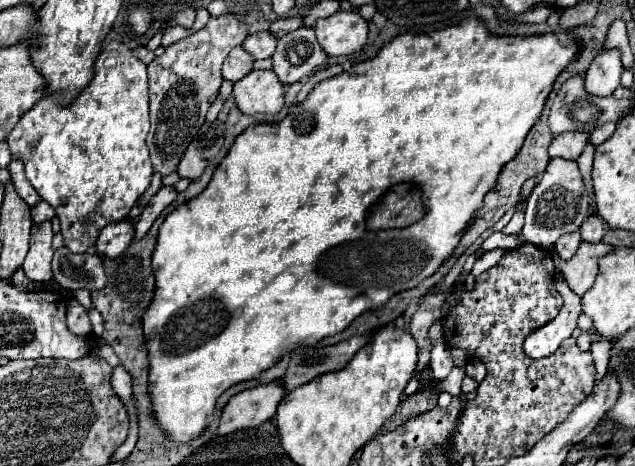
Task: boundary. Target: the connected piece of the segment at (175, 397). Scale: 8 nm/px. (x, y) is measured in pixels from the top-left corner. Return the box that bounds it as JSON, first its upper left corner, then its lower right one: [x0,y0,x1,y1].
[142,16,578,442]

